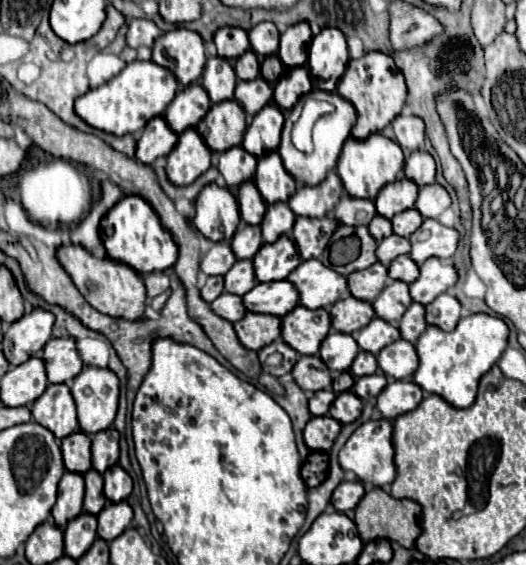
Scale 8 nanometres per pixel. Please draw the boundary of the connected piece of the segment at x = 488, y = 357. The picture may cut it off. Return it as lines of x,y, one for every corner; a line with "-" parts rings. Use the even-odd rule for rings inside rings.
476,313
460,319
456,329
450,333
428,325
414,345
420,359
420,365
414,373
414,383
428,393
440,395
452,407
466,409
476,399
480,377
500,359
506,345
508,345
506,323
500,317
492,317
486,313

